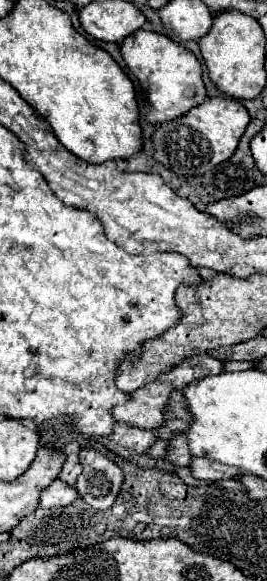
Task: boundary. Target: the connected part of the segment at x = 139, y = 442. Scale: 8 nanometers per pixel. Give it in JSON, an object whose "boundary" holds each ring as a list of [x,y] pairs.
{"boundary":[[[117,422],[113,426],[113,434],[111,440],[123,448],[129,448],[137,454],[145,454],[147,448],[155,442],[155,434],[151,430],[141,430],[123,422]]]}

